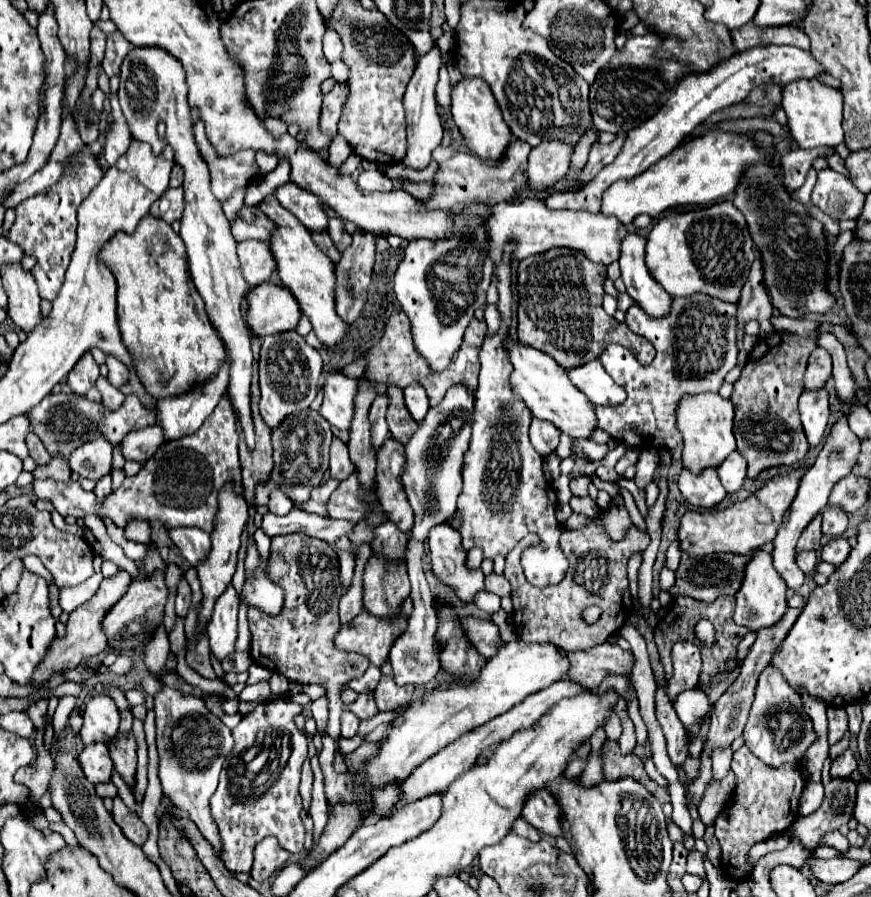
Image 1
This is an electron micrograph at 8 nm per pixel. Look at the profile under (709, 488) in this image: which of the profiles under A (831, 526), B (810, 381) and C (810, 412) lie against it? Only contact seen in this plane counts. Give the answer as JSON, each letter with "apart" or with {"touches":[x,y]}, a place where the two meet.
{"A":"apart","B":"apart","C":"apart"}

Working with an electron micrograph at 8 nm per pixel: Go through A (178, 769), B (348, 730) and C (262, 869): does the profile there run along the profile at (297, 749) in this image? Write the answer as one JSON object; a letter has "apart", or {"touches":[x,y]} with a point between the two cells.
{"A":{"touches":[216,789]},"B":"apart","C":{"touches":[275,841]}}

